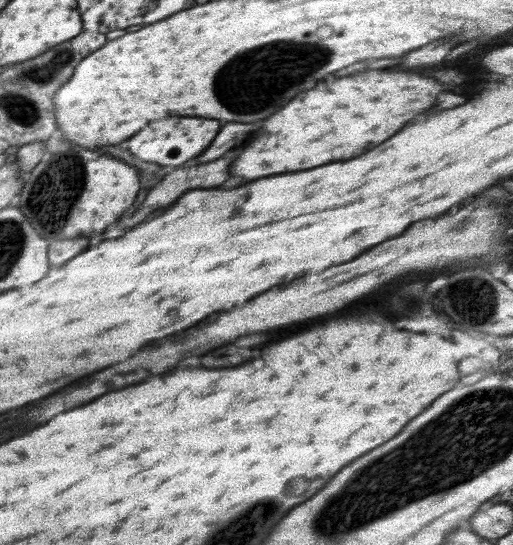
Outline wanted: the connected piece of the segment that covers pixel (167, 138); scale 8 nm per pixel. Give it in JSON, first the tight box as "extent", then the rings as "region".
{"extent":[128,118,220,166],"region":[[[164,118],[164,120],[150,122],[138,134],[134,134],[128,140],[128,150],[146,162],[156,162],[162,166],[180,166],[180,164],[196,158],[198,154],[202,154],[210,146],[210,142],[216,138],[218,130],[220,130],[218,120],[178,118],[178,122],[176,122],[176,118]]]}

